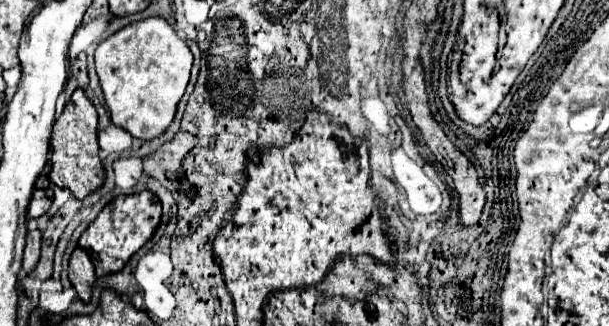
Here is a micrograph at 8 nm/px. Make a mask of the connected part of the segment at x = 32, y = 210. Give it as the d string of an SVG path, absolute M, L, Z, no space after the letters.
M35 189L33 191L33 199L29 203L29 217L41 217L43 213L49 211L51 203L53 203L53 189Z

